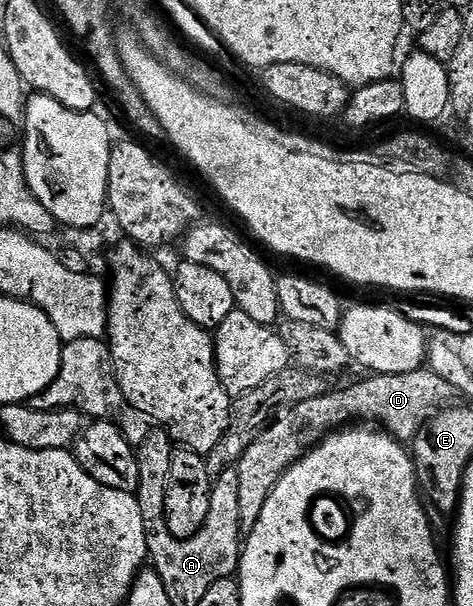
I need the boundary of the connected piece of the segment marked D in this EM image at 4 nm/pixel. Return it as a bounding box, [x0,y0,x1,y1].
[236,366,457,534]

